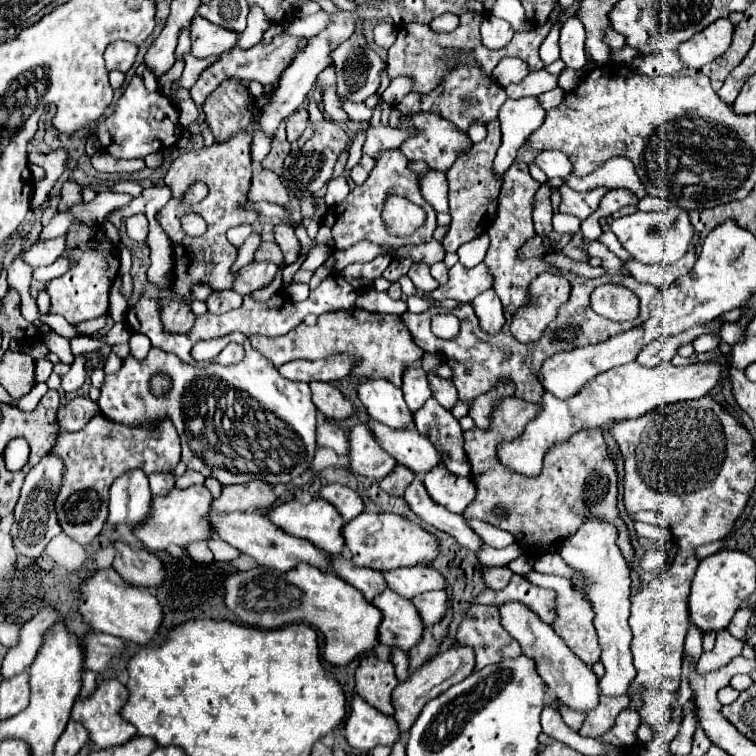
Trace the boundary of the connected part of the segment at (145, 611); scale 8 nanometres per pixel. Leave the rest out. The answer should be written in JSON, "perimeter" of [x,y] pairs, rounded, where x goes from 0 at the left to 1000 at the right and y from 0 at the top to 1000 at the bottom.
{"perimeter":[[[149,751],[128,757],[128,762],[118,765],[107,775],[107,780],[110,791],[104,799],[104,810],[123,833],[181,852],[197,852],[200,847],[205,847],[205,841],[210,841],[210,831],[216,823],[216,804],[208,796],[208,791],[192,778],[176,778],[168,770],[163,770]]]}

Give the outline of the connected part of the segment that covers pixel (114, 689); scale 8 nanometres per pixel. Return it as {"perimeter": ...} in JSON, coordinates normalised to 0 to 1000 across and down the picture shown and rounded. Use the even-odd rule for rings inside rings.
{"perimeter":[[[136,899],[123,915],[123,921],[99,929],[97,950],[118,966],[118,976],[128,984],[128,989],[149,989],[181,974],[181,963],[165,955],[165,950],[160,950],[160,934],[165,934],[168,926],[171,926],[171,913],[157,899]]]}

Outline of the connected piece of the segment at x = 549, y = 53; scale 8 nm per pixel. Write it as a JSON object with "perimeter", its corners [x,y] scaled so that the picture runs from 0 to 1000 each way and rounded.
{"perimeter":[[[738,24],[737,29],[729,37],[724,50],[714,61],[713,73],[721,87],[730,85],[734,79],[741,77],[741,63],[738,60],[741,38],[742,26]]]}

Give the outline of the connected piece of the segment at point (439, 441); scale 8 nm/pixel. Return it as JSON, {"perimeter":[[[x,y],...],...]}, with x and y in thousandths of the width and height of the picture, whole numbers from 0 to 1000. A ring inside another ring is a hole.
{"perimeter":[[[567,526],[557,542],[549,545],[552,569],[565,577],[586,601],[586,614],[607,630],[620,630],[620,608],[612,595],[612,569],[594,542],[578,529]]]}

